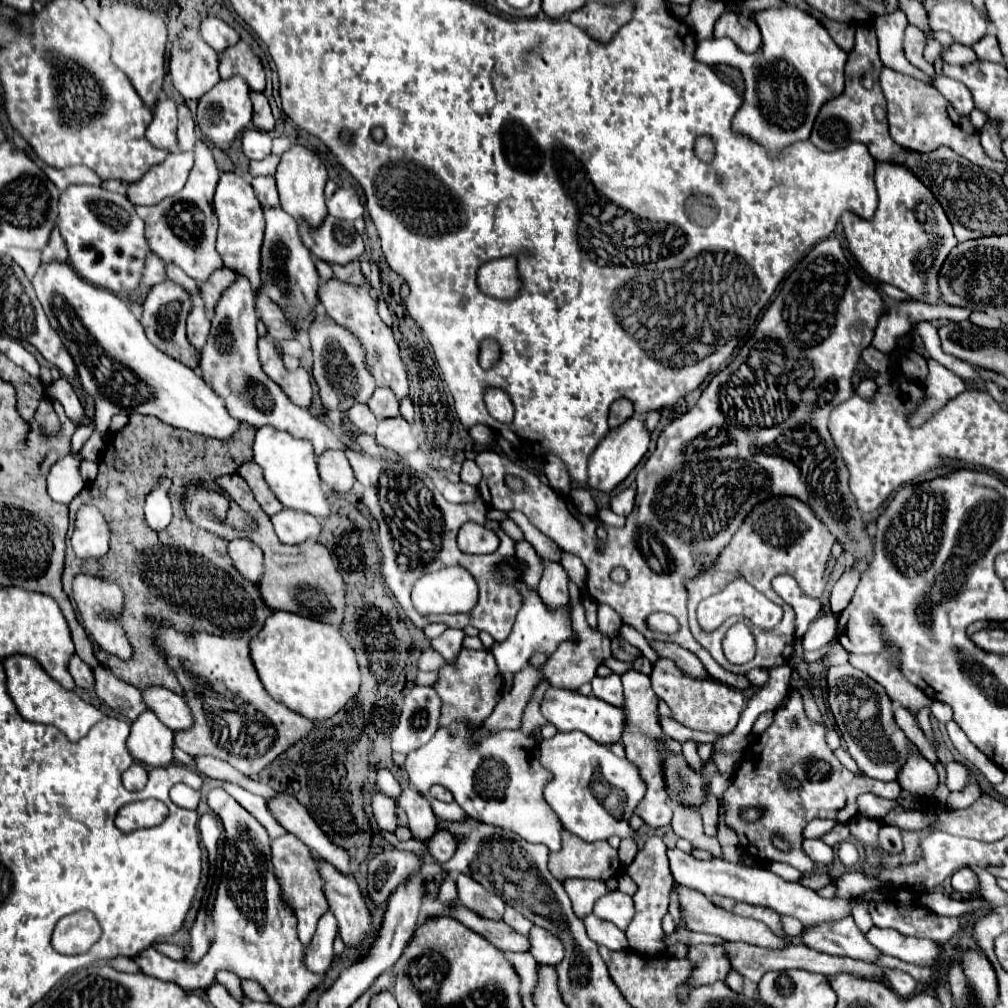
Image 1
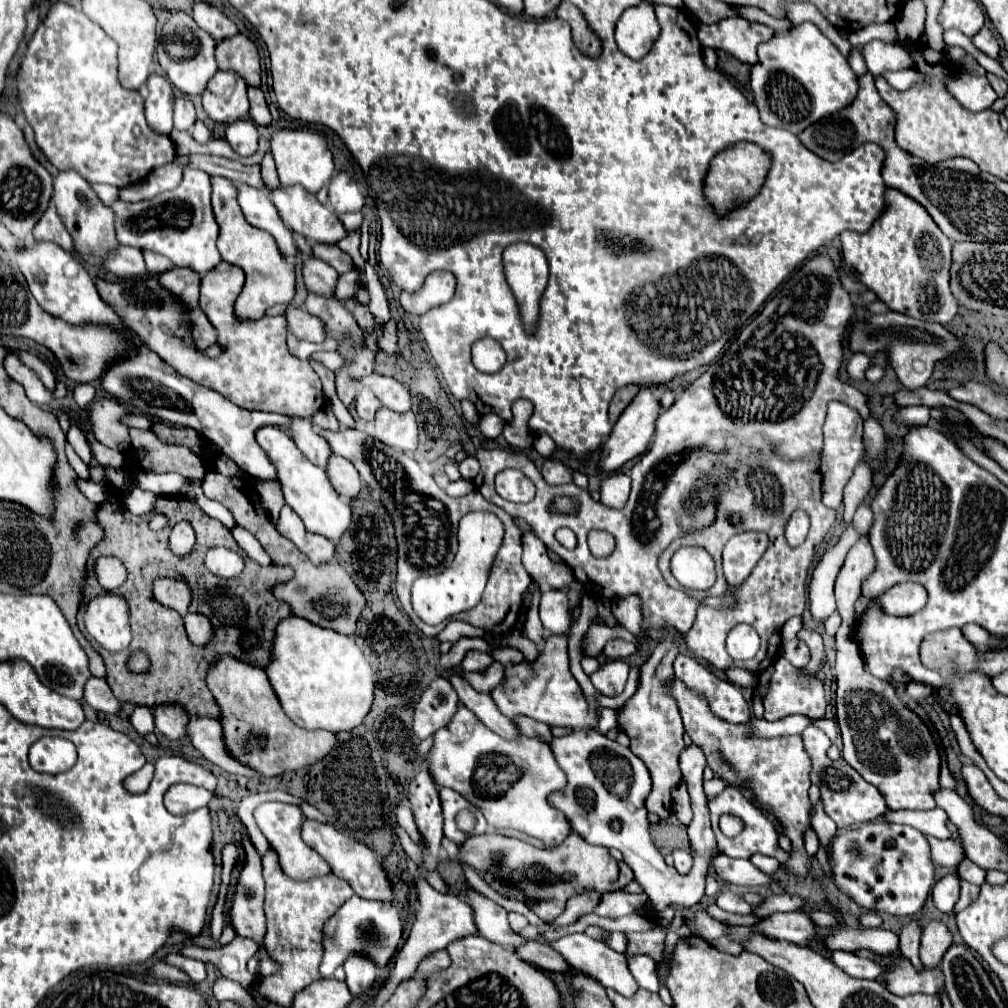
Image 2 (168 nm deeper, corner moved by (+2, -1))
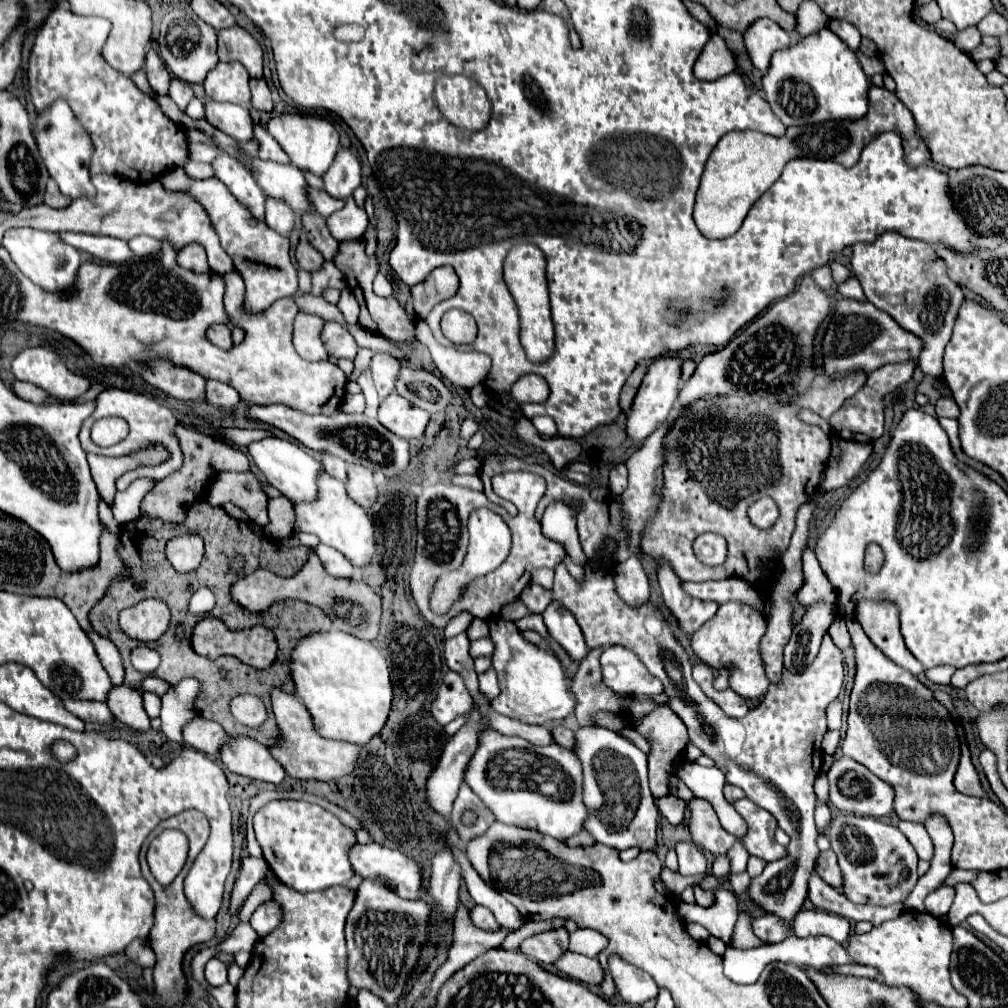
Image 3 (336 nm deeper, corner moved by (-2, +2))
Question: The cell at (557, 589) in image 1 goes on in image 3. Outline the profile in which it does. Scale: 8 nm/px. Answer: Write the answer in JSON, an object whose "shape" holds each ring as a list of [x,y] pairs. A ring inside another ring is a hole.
{"shape":[[[551,602],[543,612],[543,620],[549,628],[553,640],[557,640],[573,660],[581,662],[587,654],[587,646],[583,640],[583,632],[575,620],[575,616],[559,602]]]}

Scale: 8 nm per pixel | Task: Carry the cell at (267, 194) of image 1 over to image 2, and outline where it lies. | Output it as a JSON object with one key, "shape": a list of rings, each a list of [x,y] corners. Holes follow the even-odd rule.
{"shape":[[[267,151],[263,161],[261,161],[261,173],[263,173],[263,179],[269,187],[277,187],[279,185],[279,177],[277,177],[277,167],[275,167],[275,161],[271,157],[271,153]]]}

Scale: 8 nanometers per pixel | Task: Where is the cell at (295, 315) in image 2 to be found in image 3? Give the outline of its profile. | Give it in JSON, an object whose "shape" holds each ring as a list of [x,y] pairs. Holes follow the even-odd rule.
{"shape":[[[325,322],[321,340],[325,344],[325,350],[333,358],[355,358],[355,354],[359,350],[353,336],[337,322]]]}

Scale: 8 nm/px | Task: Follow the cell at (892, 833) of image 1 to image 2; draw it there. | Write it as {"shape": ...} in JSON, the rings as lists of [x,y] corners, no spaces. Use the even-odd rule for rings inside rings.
{"shape":[[[869,821],[841,829],[837,831],[837,835],[829,845],[829,861],[831,861],[835,887],[865,911],[889,913],[889,915],[915,915],[925,907],[925,901],[935,885],[935,867],[929,857],[929,845],[923,833],[919,833],[909,825]]]}

